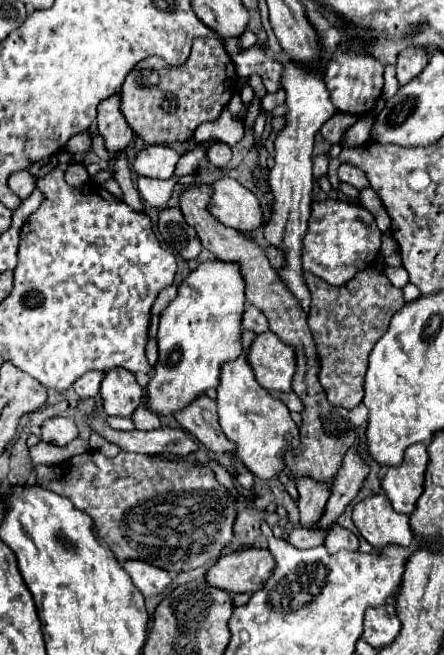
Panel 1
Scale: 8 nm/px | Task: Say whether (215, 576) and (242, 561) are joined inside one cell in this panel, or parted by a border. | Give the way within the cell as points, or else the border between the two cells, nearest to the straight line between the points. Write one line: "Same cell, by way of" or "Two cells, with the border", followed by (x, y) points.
Same cell, by way of (226, 565)

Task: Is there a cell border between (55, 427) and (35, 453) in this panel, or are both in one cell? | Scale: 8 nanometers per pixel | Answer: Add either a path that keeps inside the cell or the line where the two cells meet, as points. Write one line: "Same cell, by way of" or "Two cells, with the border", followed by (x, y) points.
Two cells, with the border (42, 441), (50, 444), (55, 444), (56, 446), (65, 446), (66, 444), (73, 442), (77, 437), (81, 435)

